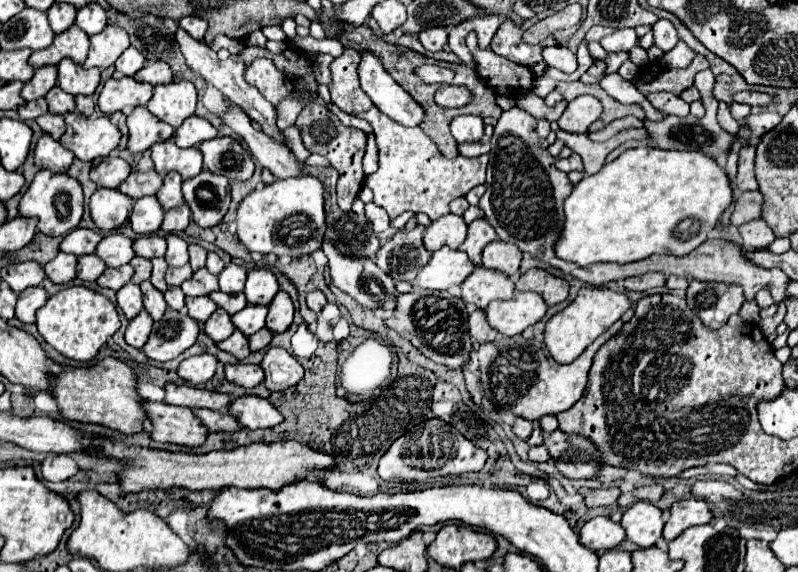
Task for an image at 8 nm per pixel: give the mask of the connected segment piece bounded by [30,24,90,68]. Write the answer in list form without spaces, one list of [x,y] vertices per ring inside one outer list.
[[[74,24],[68,30],[56,34],[52,46],[32,52],[30,64],[34,68],[40,68],[46,64],[58,64],[62,58],[72,58],[78,64],[82,64],[88,56],[88,48],[90,48],[90,36],[84,30],[76,28]]]

